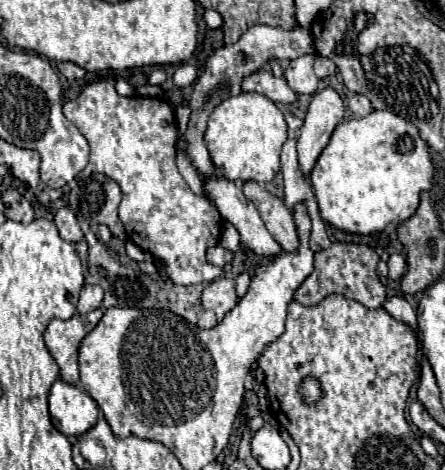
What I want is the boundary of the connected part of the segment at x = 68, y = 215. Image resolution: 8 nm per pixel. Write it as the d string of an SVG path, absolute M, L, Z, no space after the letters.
M58 211L54 217L54 225L58 227L60 237L68 243L78 243L84 239L84 233L82 233L72 211Z

